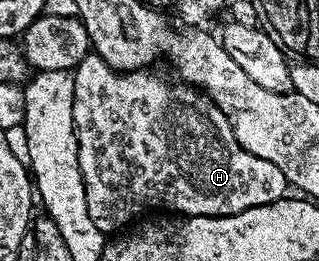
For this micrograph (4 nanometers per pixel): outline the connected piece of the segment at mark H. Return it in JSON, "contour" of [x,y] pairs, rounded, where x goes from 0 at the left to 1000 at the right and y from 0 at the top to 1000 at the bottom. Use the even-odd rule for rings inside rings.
{"contour":[[[288,199],[226,272],[229,502],[241,510],[241,594],[248,598],[254,686],[266,709],[266,747],[273,751],[273,812],[285,812],[285,843],[298,843],[298,874],[310,874],[317,893],[332,904],[351,900],[357,889],[401,870],[433,828],[451,824],[458,816],[451,805],[464,789],[520,789],[530,801],[520,808],[552,812],[558,824],[599,835],[611,828],[705,835],[715,820],[746,820],[774,797],[850,782],[853,774],[868,774],[878,759],[897,755],[900,701],[887,659],[875,644],[862,644],[862,628],[850,613],[824,613],[812,598],[774,582],[755,559],[755,536],[734,506],[730,479],[718,471],[705,433],[668,395],[665,375],[643,349],[621,345],[614,330],[596,330],[564,307],[527,314],[524,303],[502,299],[492,284],[467,280],[480,276],[464,264],[370,276],[370,268],[339,253],[317,218]]]}

